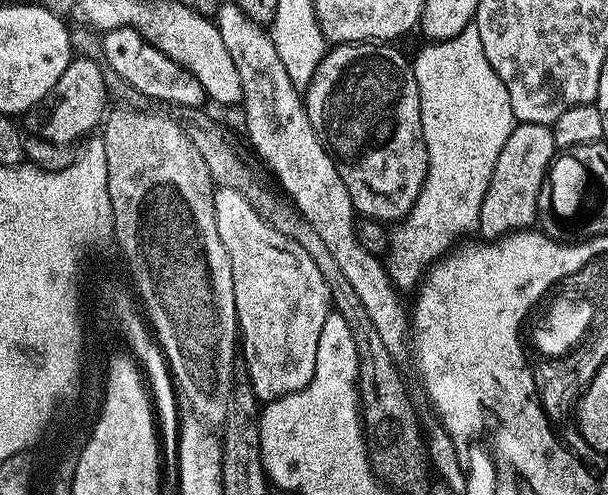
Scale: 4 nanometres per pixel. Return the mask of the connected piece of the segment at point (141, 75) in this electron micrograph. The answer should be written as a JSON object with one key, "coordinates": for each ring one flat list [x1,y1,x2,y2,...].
{"coordinates":[[117,28,105,33,101,46,103,61,107,62,105,65,114,70,119,81,132,86,145,99,168,102,181,109,201,109,207,103,208,97,200,82,162,51,156,50,134,28]]}

